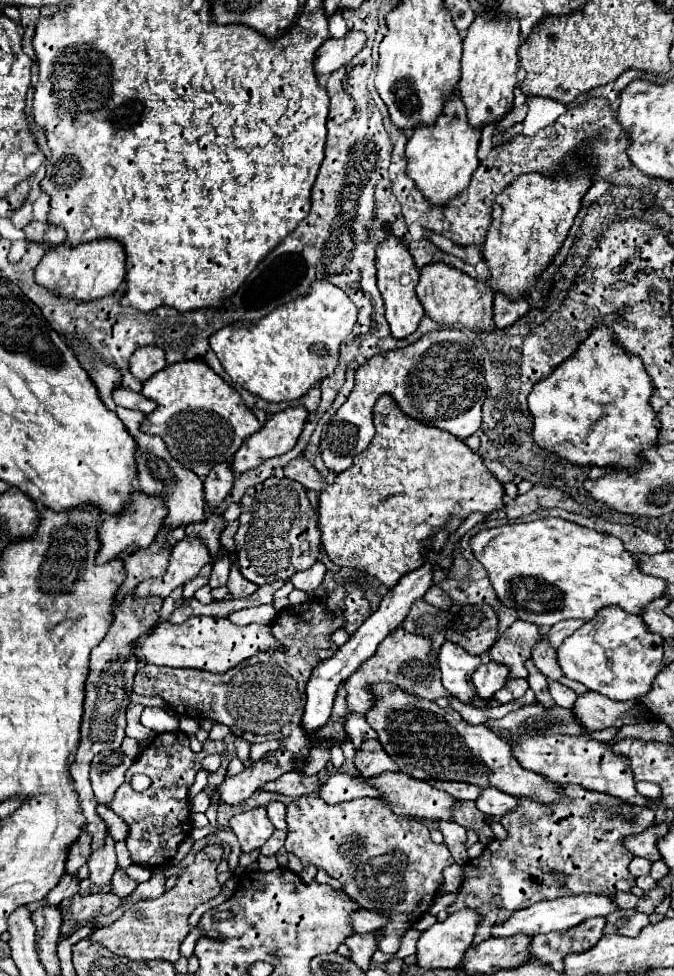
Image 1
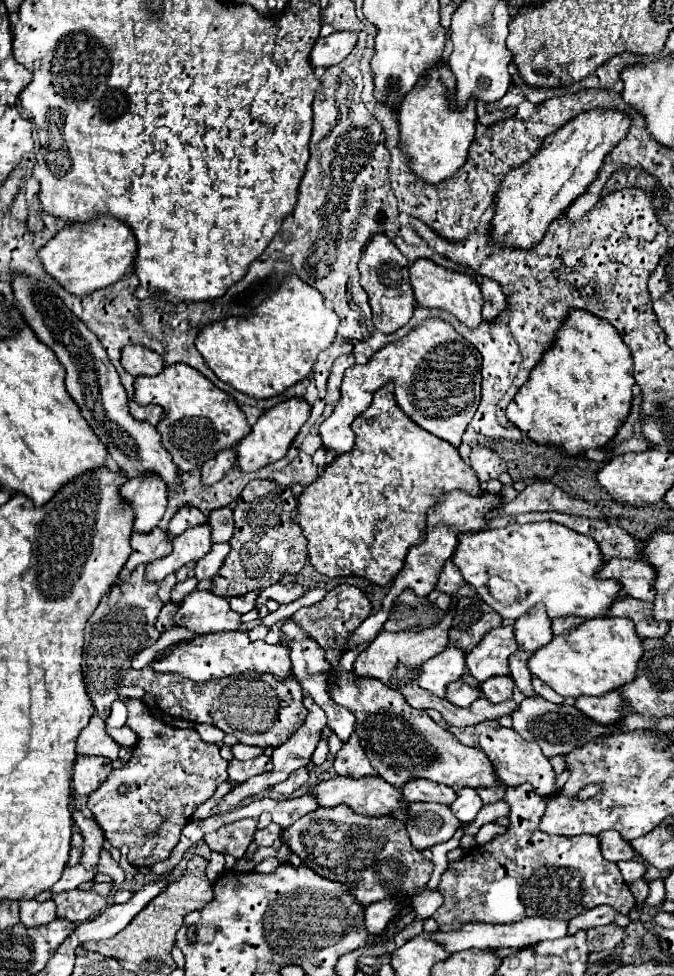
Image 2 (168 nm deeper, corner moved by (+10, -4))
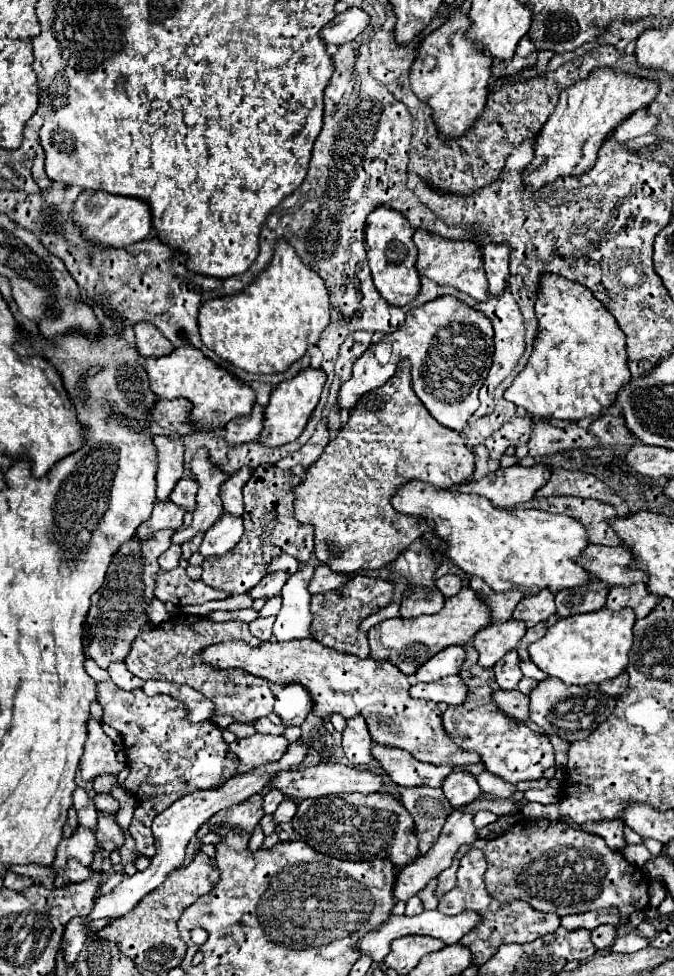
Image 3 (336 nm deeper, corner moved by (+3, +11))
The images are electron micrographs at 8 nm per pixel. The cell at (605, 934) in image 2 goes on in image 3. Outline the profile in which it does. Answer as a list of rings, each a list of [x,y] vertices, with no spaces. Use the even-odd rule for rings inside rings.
[[[599,925],[597,929],[591,931],[591,939],[593,939],[593,945],[597,951],[603,951],[603,949],[609,949],[615,941],[615,927],[613,925]]]

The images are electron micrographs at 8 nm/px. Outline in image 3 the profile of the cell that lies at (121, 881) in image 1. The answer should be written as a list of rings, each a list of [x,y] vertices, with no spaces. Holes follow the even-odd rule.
[[[103,811],[97,813],[97,843],[105,843],[105,841],[113,841],[117,847],[123,845],[125,837],[121,827],[115,821],[115,815],[105,815]]]

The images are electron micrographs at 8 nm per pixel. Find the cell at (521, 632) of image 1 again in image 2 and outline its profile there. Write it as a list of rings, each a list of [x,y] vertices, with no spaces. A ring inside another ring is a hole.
[[[502,624],[466,654],[466,666],[480,684],[494,676],[508,676],[508,658],[514,650],[518,650],[514,628]]]

